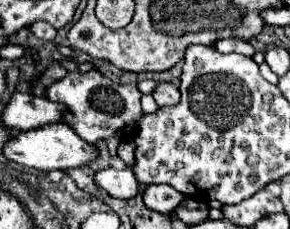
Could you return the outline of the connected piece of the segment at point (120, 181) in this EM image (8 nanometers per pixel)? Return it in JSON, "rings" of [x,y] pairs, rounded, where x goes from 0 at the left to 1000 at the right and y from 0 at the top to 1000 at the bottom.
{"rings":[[[452,734],[341,742],[328,760],[328,803],[390,865],[459,865],[479,838],[479,795],[459,777]]]}

